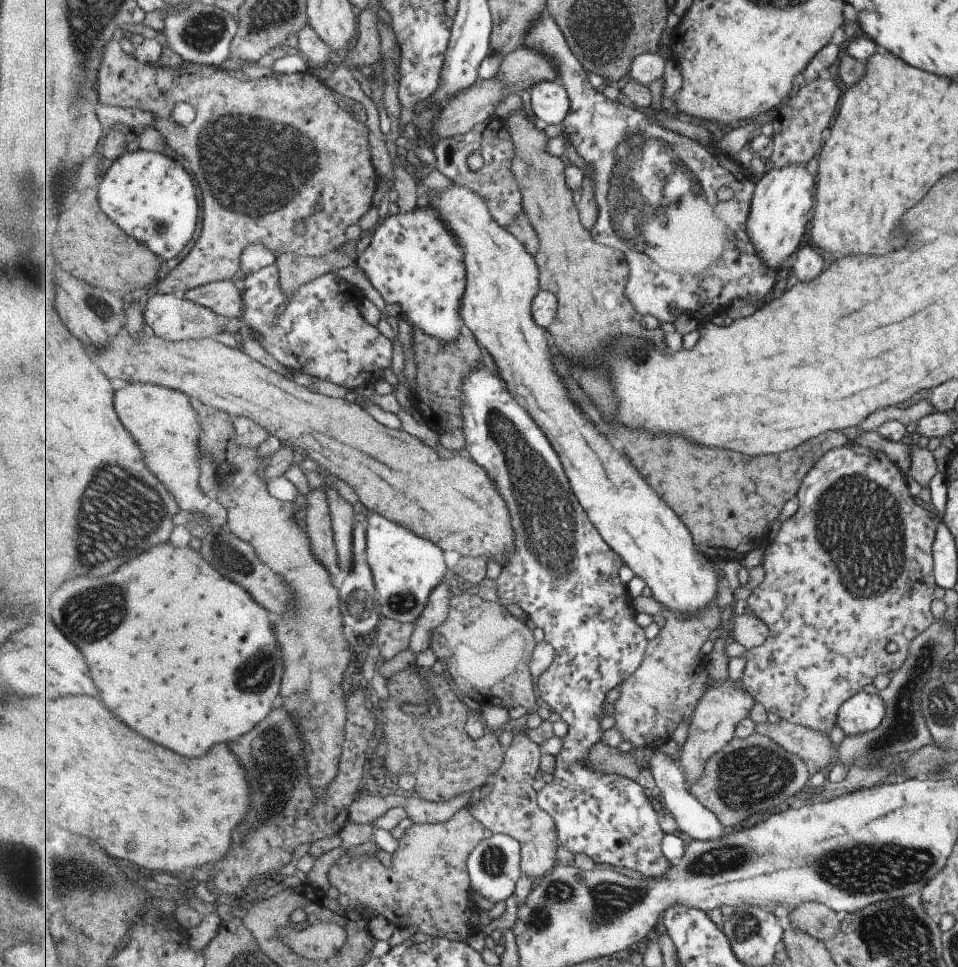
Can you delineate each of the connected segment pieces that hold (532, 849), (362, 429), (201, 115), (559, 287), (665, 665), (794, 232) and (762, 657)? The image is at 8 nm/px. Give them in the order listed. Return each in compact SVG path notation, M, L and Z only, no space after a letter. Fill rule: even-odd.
M526 733L514 736L505 750L502 768L496 775L491 792L469 807L471 814L485 826L488 833L505 833L519 840L522 846L523 876L532 883L550 873L557 865L557 850L561 846L555 818L539 806L538 791L533 788L541 764L539 747Z
M122 332L119 336L115 336L111 340L111 346L103 346L103 350L88 350L90 356L95 360L96 364L109 378L120 378L128 383L145 383L166 386L175 390L179 390L185 394L188 394L196 403L203 404L205 406L217 409L218 411L227 412L233 418L245 417L251 418L253 422L257 422L259 426L263 426L269 434L277 436L281 443L292 445L296 447L298 451L301 451L305 461L309 463L317 464L318 466L329 468L329 472L337 478L345 478L345 482L349 482L357 494L361 490L361 504L360 509L373 510L393 520L393 522L402 523L403 526L409 526L411 530L415 531L423 538L429 538L431 542L438 543L443 550L455 550L461 554L461 556L467 557L487 557L490 561L496 561L501 567L505 566L509 562L509 558L515 554L515 530L513 530L513 524L511 524L511 510L509 510L509 504L502 494L499 494L498 486L495 486L495 482L491 480L491 477L487 474L486 470L483 470L482 466L475 464L471 460L470 456L463 457L463 455L453 454L451 458L445 460L445 458L439 458L437 450L427 446L423 440L419 440L415 436L408 434L402 429L391 430L387 428L383 423L375 420L371 416L370 412L367 412L364 408L361 408L357 403L352 402L348 398L333 398L326 395L321 395L312 392L309 388L297 384L292 379L289 379L269 367L261 364L261 362L255 361L251 356L245 354L240 347L230 347L223 344L218 339L203 338L193 339L181 342L168 342L164 338L159 338L159 335L149 333L148 337L141 342L135 342L133 336L129 336Z
M111 40L105 46L103 62L101 62L101 68L99 68L99 82L97 82L97 92L99 92L99 100L101 100L101 103L121 106L123 108L133 108L136 106L137 108L141 108L141 110L147 110L153 113L155 119L152 125L161 132L165 140L167 136L167 142L171 144L171 148L184 160L189 162L192 172L196 174L196 180L199 181L201 196L204 197L204 217L200 237L196 240L191 252L164 279L158 282L158 293L184 295L188 290L199 288L199 286L233 278L239 270L242 270L242 254L251 244L263 244L269 250L276 252L277 256L281 256L281 254L292 254L301 258L310 256L323 258L323 256L335 252L339 246L341 247L342 244L348 241L345 238L345 230L347 230L347 226L359 222L369 212L369 209L373 207L373 196L375 196L377 182L379 182L381 174L376 169L374 155L371 154L371 148L369 147L369 128L359 122L356 116L347 112L347 110L343 110L337 104L338 98L335 98L337 94L332 89L325 86L323 81L317 78L315 74L311 74L311 72L301 74L276 74L267 78L241 80L241 77L237 78L237 76L233 75L233 72L227 72L227 70L223 70L220 67L187 64L187 66L182 66L180 70L183 78L189 82L189 86L185 88L185 94L183 94L181 100L183 102L189 102L195 108L197 118L195 118L195 122L189 128L185 128L185 126L173 122L173 118L171 118L173 106L170 103L164 103L163 88L165 88L165 94L167 94L167 80L165 80L163 72L165 70L163 70L162 65L151 63L141 64L134 56L129 56L121 48L119 42ZM299 220L303 225L301 232L297 230L297 222Z
M521 108L506 122L518 150L514 175L522 188L525 216L530 219L541 242L541 248L534 256L540 270L540 290L551 291L558 296L558 320L548 328L553 344L569 356L573 354L575 360L583 360L593 354L593 358L601 358L601 366L607 364L605 356L601 356L603 348L623 334L647 340L657 350L671 352L665 345L665 332L658 327L643 328L643 316L635 310L626 294L630 266L625 254L599 244L592 231L581 224L579 208L565 180L568 162L549 154L547 144L550 138L540 121L529 120L525 108Z
M713 602L707 610L703 610L703 613L695 618L681 620L674 613L666 614L665 626L647 647L646 660L631 678L620 684L618 687L620 695L611 706L611 712L614 713L616 720L614 726L621 733L622 740L627 740L637 750L643 750L644 747L659 748L671 740L679 722L691 720L701 698L713 683L707 674L704 658L699 657L699 652L711 638L711 632L715 632L721 626L721 610L717 602Z
M789 164L785 168L767 169L763 174L763 180L755 184L754 200L752 201L750 221L747 222L747 234L750 235L761 260L771 268L771 270L783 270L782 262L799 251L803 244L803 234L807 222L814 216L811 206L814 206L813 186L815 186L813 174L803 166L803 164Z
M848 440L841 448L835 447L823 454L823 458L803 477L803 484L798 492L800 508L797 514L783 523L772 543L765 547L763 568L765 568L765 580L753 589L746 599L747 611L761 618L769 626L769 638L767 642L757 648L748 650L747 666L743 673L743 684L760 702L769 714L776 714L783 720L789 720L796 725L801 725L819 734L829 734L837 721L837 712L843 704L855 693L862 690L865 684L871 684L877 674L896 672L903 664L907 656L909 642L921 634L932 622L929 604L933 599L933 588L936 584L933 578L932 544L935 536L934 520L930 514L913 501L913 497L907 491L905 475L897 468L897 465L889 460L884 452L873 450ZM893 642L895 652L889 654L885 646Z

